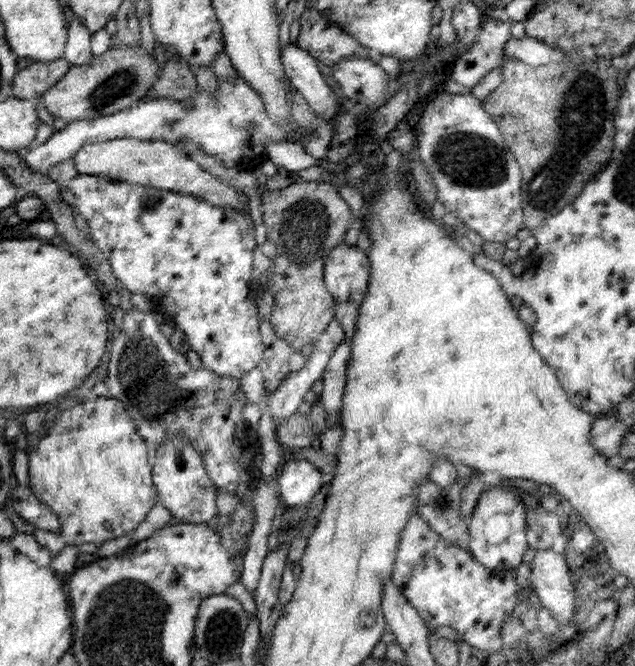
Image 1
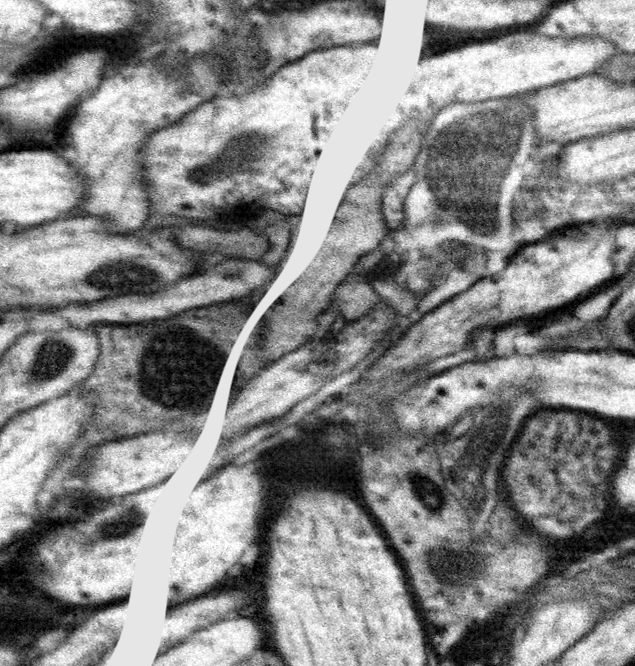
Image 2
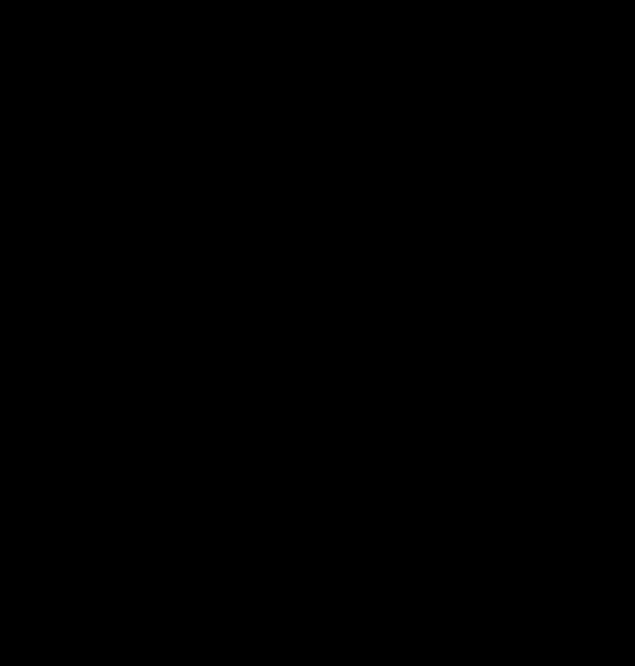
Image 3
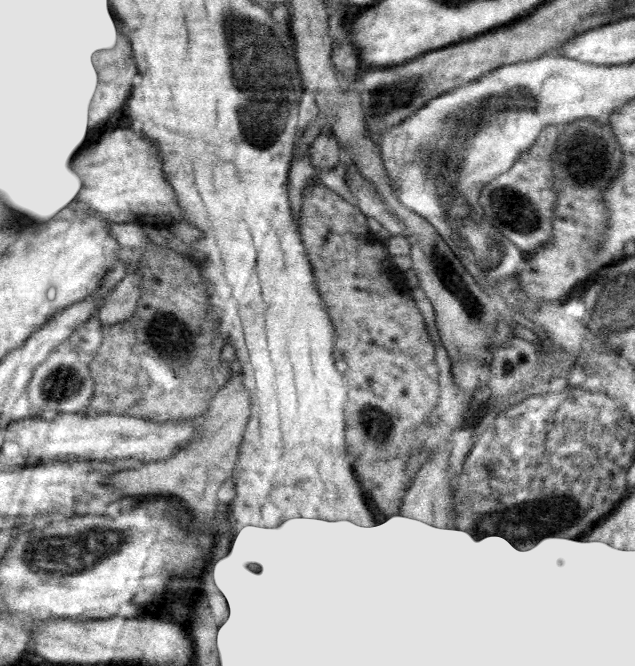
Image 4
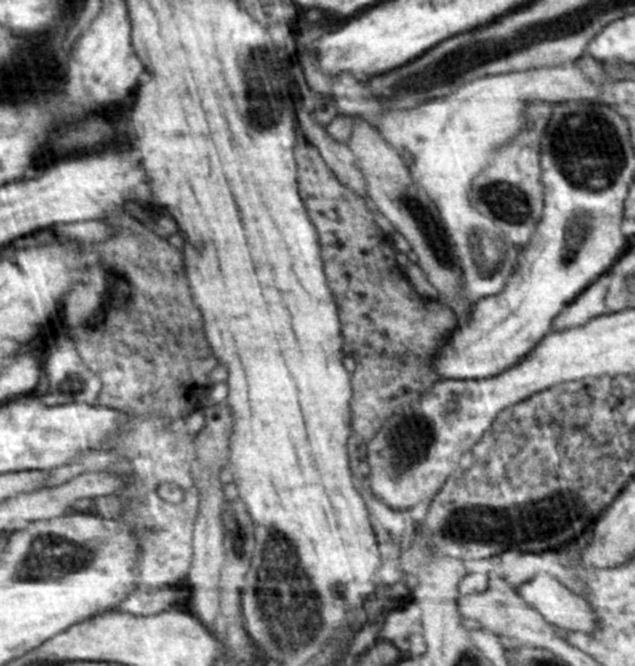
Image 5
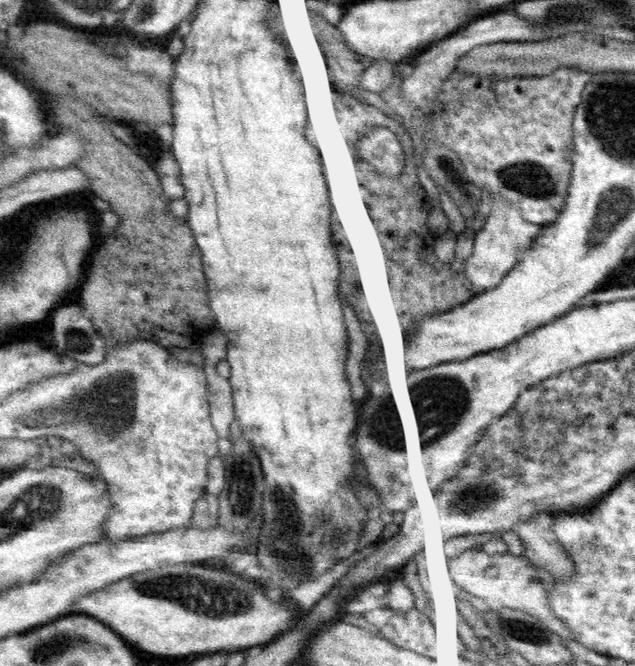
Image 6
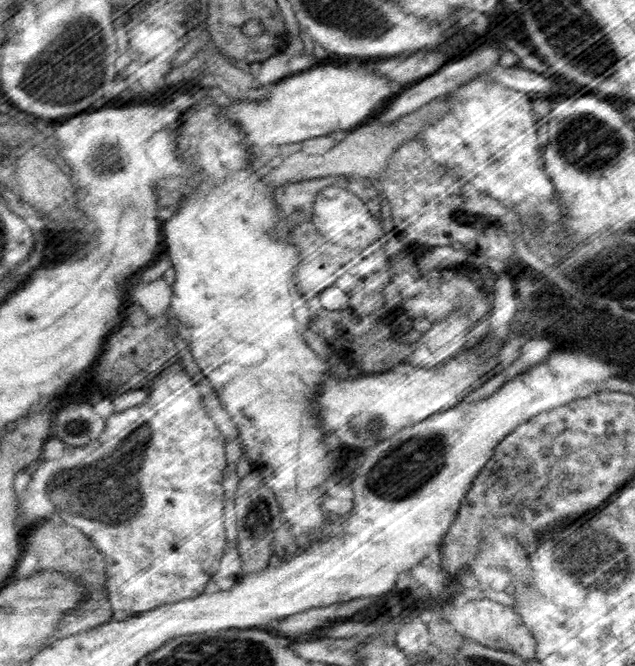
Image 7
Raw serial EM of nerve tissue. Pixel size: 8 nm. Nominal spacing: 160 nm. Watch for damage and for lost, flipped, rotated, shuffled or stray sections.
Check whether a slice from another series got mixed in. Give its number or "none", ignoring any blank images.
1

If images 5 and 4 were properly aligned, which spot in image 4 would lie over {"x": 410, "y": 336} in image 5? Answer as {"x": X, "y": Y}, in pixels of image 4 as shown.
{"x": 406, "y": 340}

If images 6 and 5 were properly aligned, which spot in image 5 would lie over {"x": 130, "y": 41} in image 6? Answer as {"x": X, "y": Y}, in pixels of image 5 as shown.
{"x": 101, "y": 88}

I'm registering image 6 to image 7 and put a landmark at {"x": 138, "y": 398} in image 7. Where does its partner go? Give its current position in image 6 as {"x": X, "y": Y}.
{"x": 136, "y": 322}

